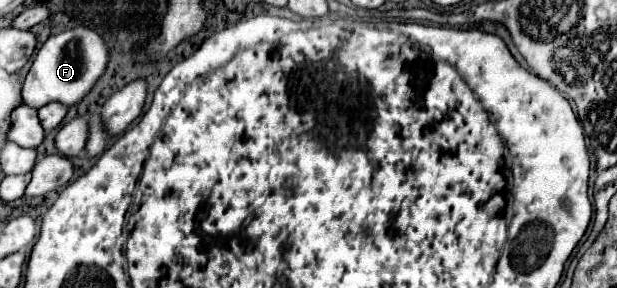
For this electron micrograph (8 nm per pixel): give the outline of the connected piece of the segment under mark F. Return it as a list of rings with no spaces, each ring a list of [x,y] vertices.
[[[75,27],[59,35],[53,35],[37,51],[35,61],[25,77],[23,91],[21,91],[23,103],[35,109],[51,101],[59,101],[63,105],[75,105],[89,93],[89,89],[101,77],[107,61],[109,61],[107,47],[103,39],[91,29]]]

